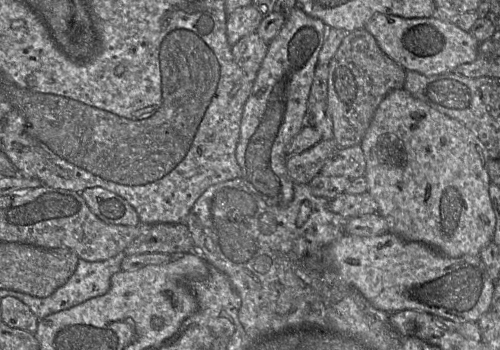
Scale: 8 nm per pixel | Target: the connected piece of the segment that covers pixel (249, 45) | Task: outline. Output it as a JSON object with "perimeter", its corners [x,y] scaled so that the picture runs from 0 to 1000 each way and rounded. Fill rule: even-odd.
{"perimeter":[[[506,91],[484,106],[462,140],[472,180],[508,234],[532,160],[536,126],[516,103],[514,91]]]}

